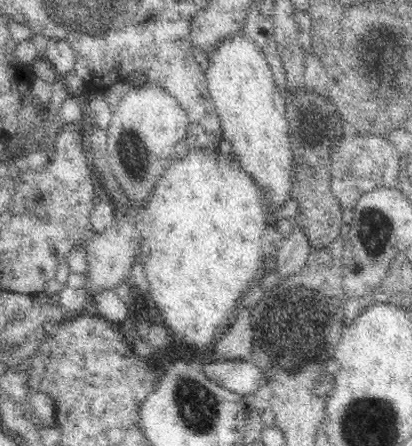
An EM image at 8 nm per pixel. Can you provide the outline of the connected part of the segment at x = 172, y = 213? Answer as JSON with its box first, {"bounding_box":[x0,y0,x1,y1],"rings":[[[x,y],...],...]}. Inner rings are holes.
{"bounding_box":[140,148,267,349],"rings":[[[201,148],[188,150],[188,154],[179,161],[169,165],[160,180],[156,183],[151,197],[149,197],[146,206],[143,209],[143,221],[141,222],[140,260],[143,263],[143,269],[148,281],[148,295],[152,308],[157,319],[163,323],[171,337],[172,341],[183,341],[195,349],[211,349],[221,336],[223,331],[231,324],[233,315],[237,311],[237,301],[245,293],[245,289],[257,280],[262,274],[265,257],[262,253],[263,233],[267,229],[265,220],[266,206],[262,198],[262,191],[256,184],[256,181],[241,167],[241,164],[235,158],[231,159],[229,155],[223,155],[221,150],[215,148]]]}

